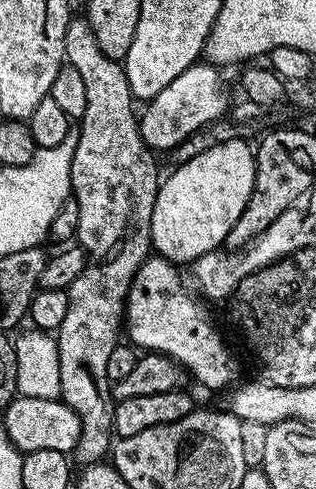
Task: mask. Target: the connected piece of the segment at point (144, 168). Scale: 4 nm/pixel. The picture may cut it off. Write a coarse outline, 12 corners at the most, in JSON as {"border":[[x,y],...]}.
{"border":[[71,18],[86,253],[58,326],[79,464],[105,460],[108,357],[152,251],[160,174],[125,66]]}

